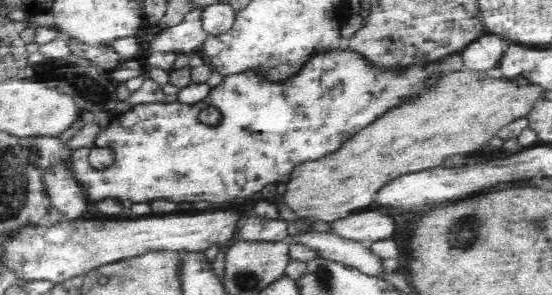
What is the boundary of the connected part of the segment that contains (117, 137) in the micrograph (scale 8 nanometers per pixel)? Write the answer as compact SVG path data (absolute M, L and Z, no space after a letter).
M332 52L328 56L318 56L296 80L276 88L268 82L261 82L253 74L225 76L222 84L211 89L198 104L178 101L136 104L126 114L112 115L109 125L100 131L94 144L114 152L110 166L94 168L90 164L92 145L72 151L69 163L88 206L108 198L142 204L164 198L172 202L220 202L248 196L260 192L260 188L267 184L286 182L292 166L334 152L348 137L364 128L364 124L370 124L374 116L380 116L380 112L386 112L408 95L430 86L432 81L427 78L430 70L431 66L414 66L402 74L386 72L392 76L376 76L374 72L368 72L356 56L348 56L348 52Z

